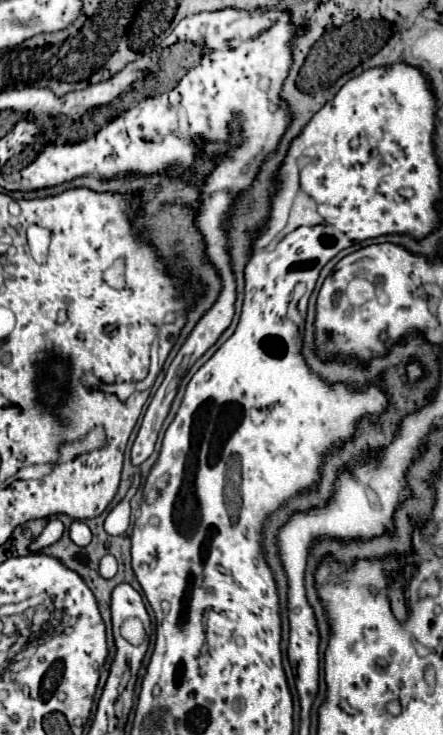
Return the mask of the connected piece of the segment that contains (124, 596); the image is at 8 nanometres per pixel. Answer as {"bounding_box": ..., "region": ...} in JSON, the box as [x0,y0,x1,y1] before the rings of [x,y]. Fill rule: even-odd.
{"bounding_box":[111,582,151,640],"region":[[[127,582],[119,584],[115,590],[113,590],[113,598],[111,598],[111,614],[113,614],[113,634],[115,634],[115,640],[119,640],[119,626],[121,626],[121,620],[127,620],[131,616],[137,616],[143,620],[145,624],[145,630],[147,634],[151,634],[151,620],[149,620],[149,614],[147,614],[147,608],[143,604],[143,598],[141,594]]]}

